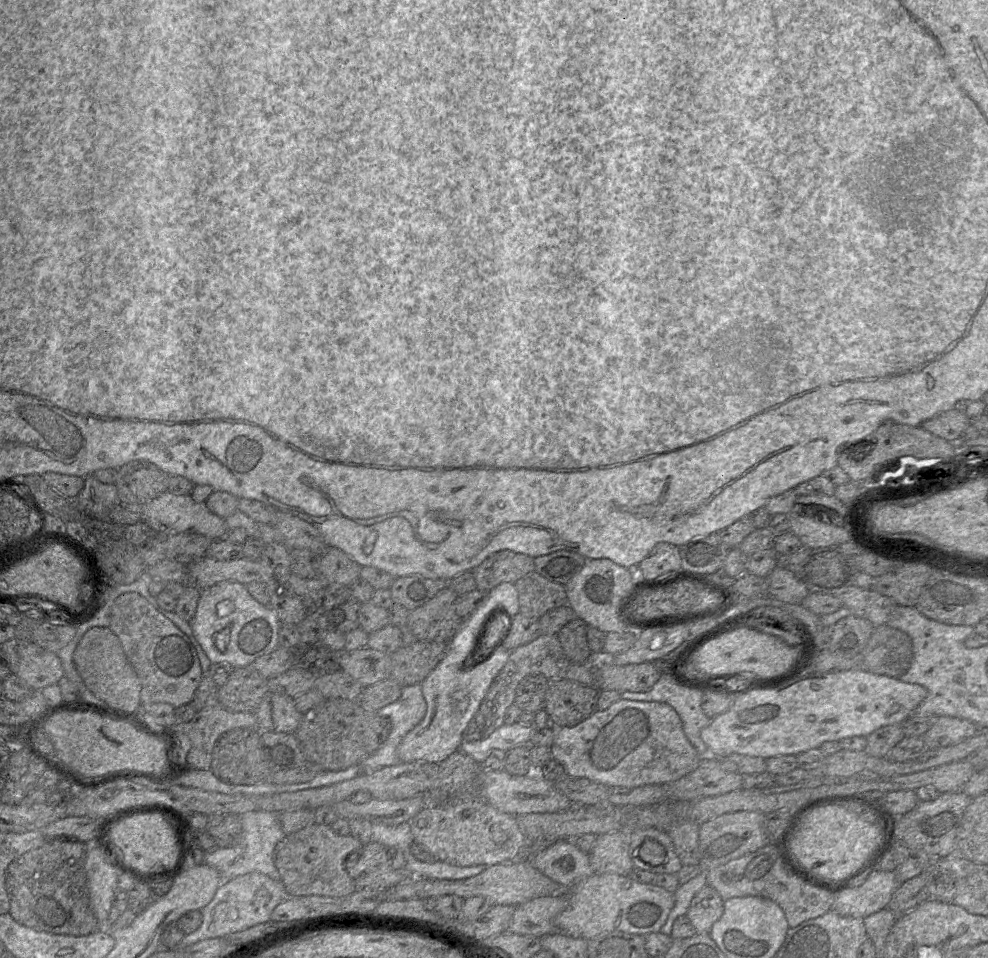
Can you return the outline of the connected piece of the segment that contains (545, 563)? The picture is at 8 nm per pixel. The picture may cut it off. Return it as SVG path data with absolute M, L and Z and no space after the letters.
M559 550L534 559L535 571L550 581L566 585L587 562L575 551Z

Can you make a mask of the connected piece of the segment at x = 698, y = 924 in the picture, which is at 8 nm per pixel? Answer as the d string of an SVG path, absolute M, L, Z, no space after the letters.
M705 885L693 897L687 911L697 934L709 934L713 924L724 912L724 900L711 886Z

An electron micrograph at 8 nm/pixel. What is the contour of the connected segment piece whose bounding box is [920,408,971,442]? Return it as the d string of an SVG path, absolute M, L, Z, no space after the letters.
M953 408L926 420L920 426L950 442L957 442L971 424L971 418Z

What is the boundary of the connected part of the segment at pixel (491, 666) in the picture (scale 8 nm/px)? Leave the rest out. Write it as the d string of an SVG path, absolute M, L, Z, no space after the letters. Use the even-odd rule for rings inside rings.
M504 582L487 592L485 601L472 616L464 620L462 628L448 644L448 653L420 684L427 711L422 721L402 739L398 747L400 762L441 763L460 749L464 729L478 710L494 678L506 664L512 650L501 645L493 654L487 651L501 640L502 635L508 631L509 622L518 613L519 601L515 584ZM495 631L501 632L496 639L493 638L493 643L491 641L480 644L481 635L487 633L488 641Z

